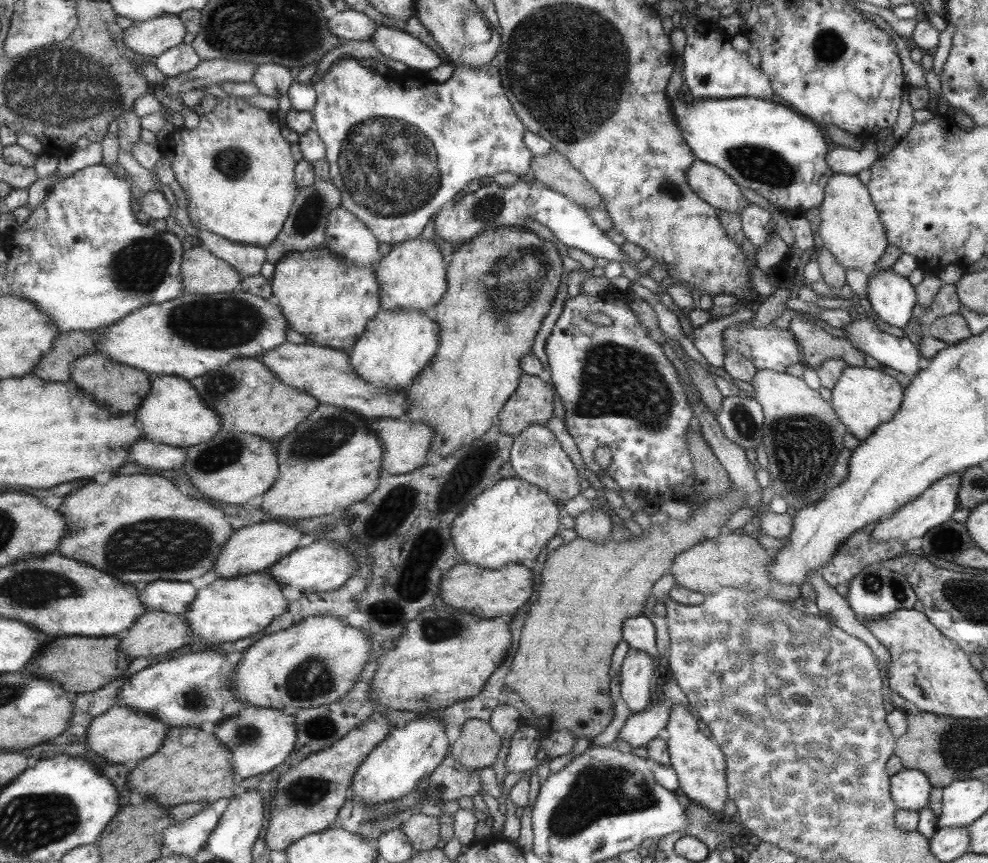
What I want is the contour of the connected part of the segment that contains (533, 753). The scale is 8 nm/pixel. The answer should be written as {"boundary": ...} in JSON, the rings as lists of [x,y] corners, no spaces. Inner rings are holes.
{"boundary":[[[527,724],[520,725],[510,736],[510,745],[503,768],[505,772],[523,772],[537,763],[539,732]]]}

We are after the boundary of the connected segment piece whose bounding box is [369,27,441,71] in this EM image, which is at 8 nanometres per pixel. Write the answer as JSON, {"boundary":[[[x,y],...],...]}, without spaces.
{"boundary":[[[376,27],[369,41],[379,54],[417,71],[429,71],[441,64],[427,46],[399,27]]]}

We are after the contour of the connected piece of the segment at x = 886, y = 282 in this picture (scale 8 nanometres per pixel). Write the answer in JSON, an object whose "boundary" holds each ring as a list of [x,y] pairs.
{"boundary":[[[891,268],[879,270],[867,280],[866,298],[873,312],[885,324],[905,328],[915,306],[915,290],[910,281]]]}

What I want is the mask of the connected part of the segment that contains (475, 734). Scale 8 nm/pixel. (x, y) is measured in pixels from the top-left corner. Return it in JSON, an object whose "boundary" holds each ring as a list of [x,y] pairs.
{"boundary":[[[469,718],[463,722],[461,734],[449,745],[451,756],[465,769],[491,766],[499,754],[501,740],[489,722]]]}

